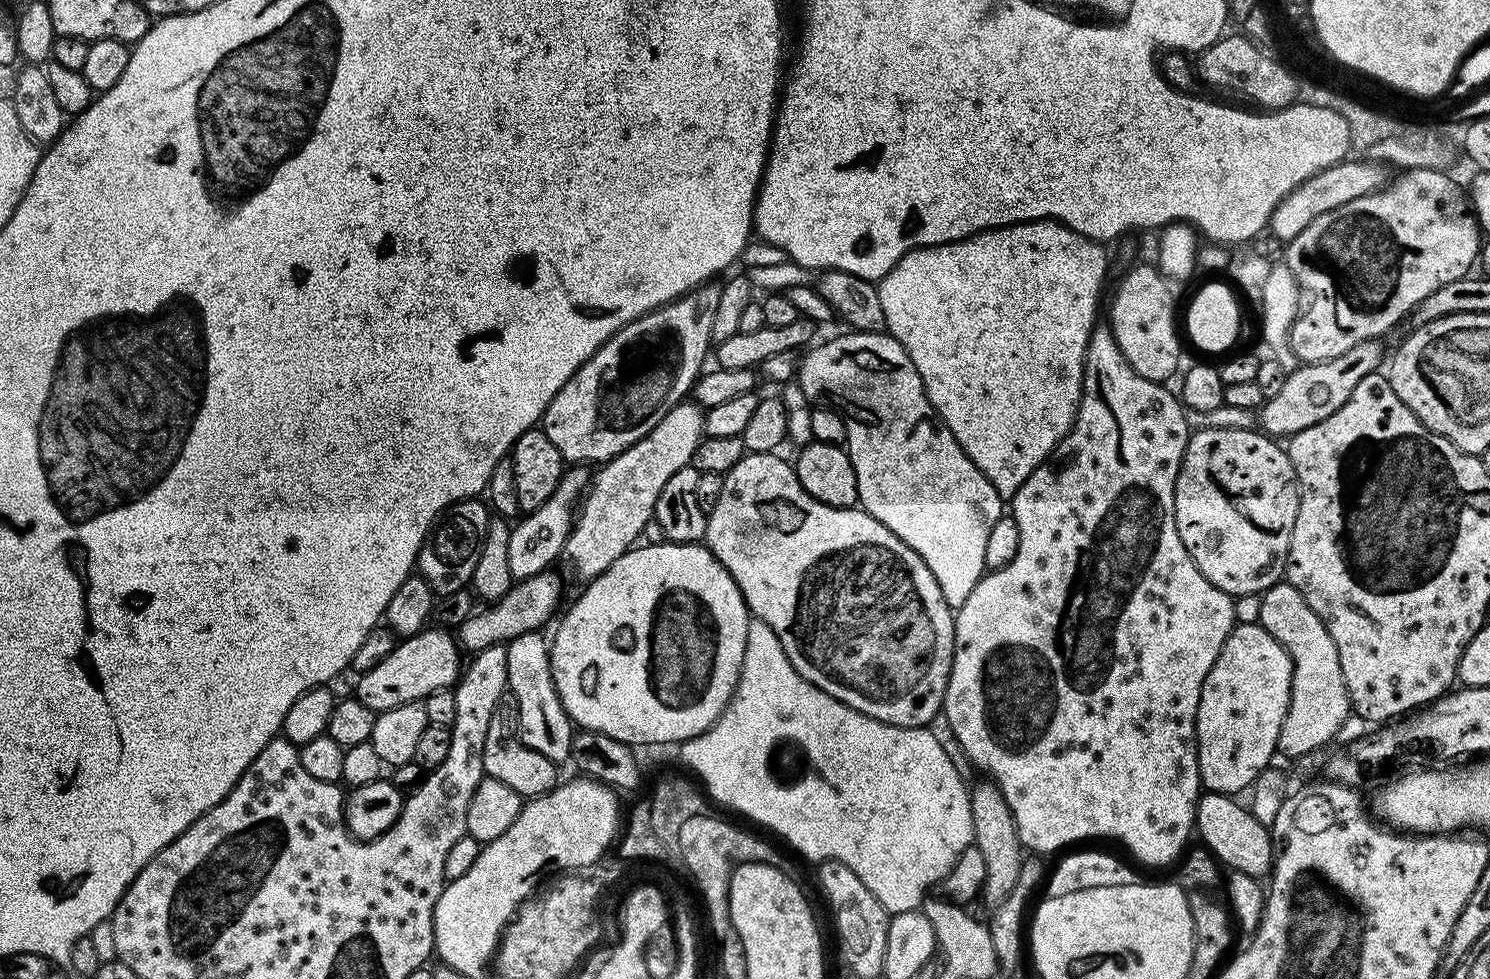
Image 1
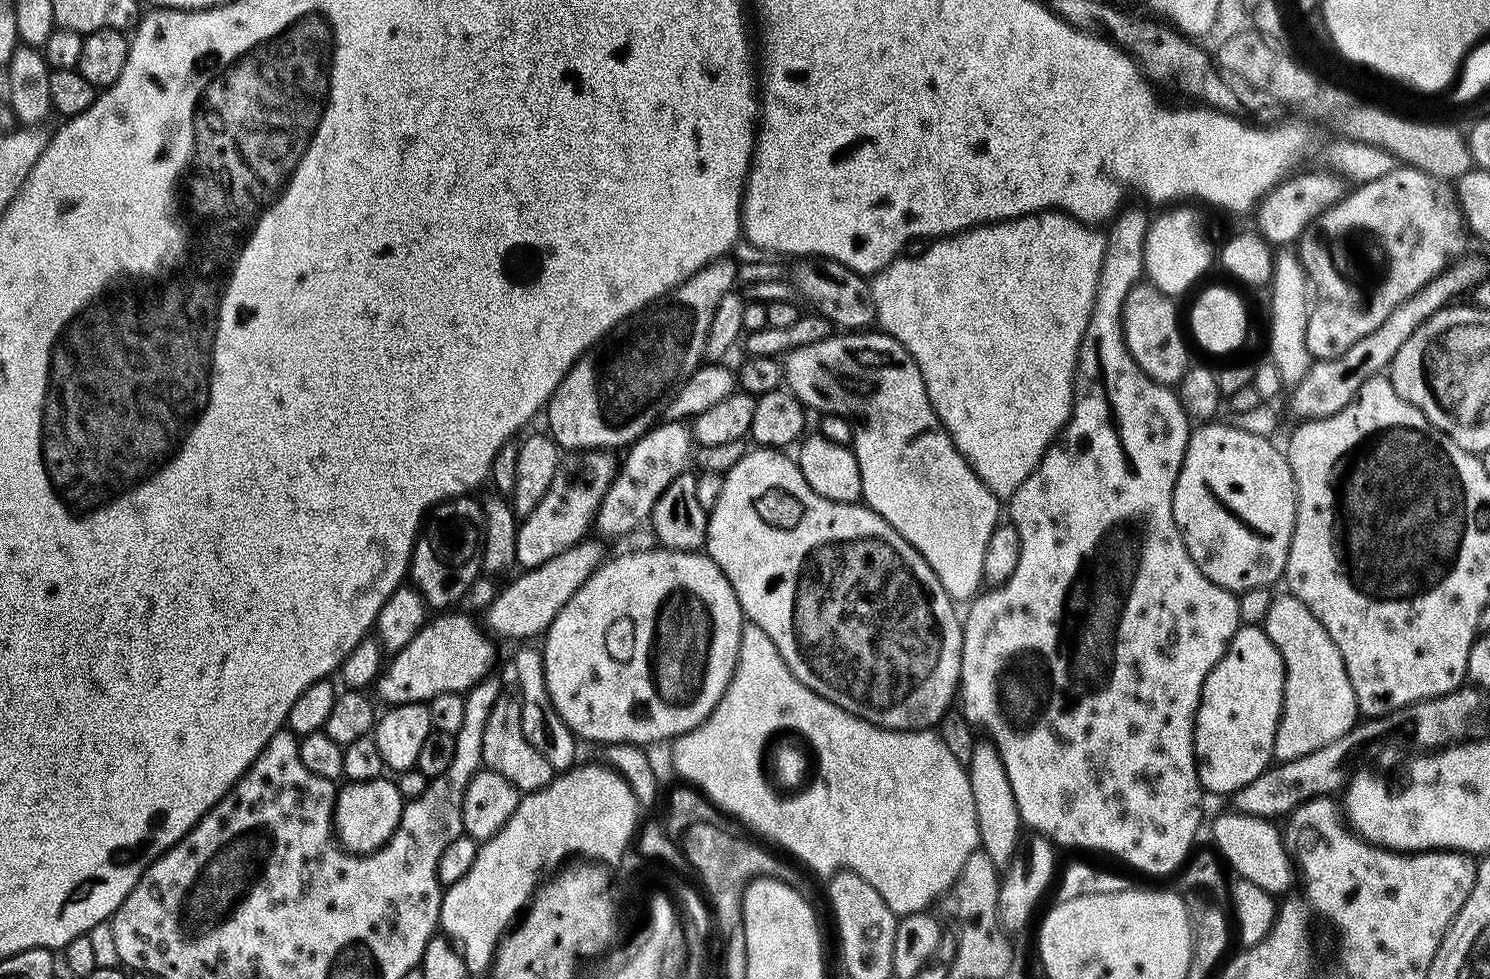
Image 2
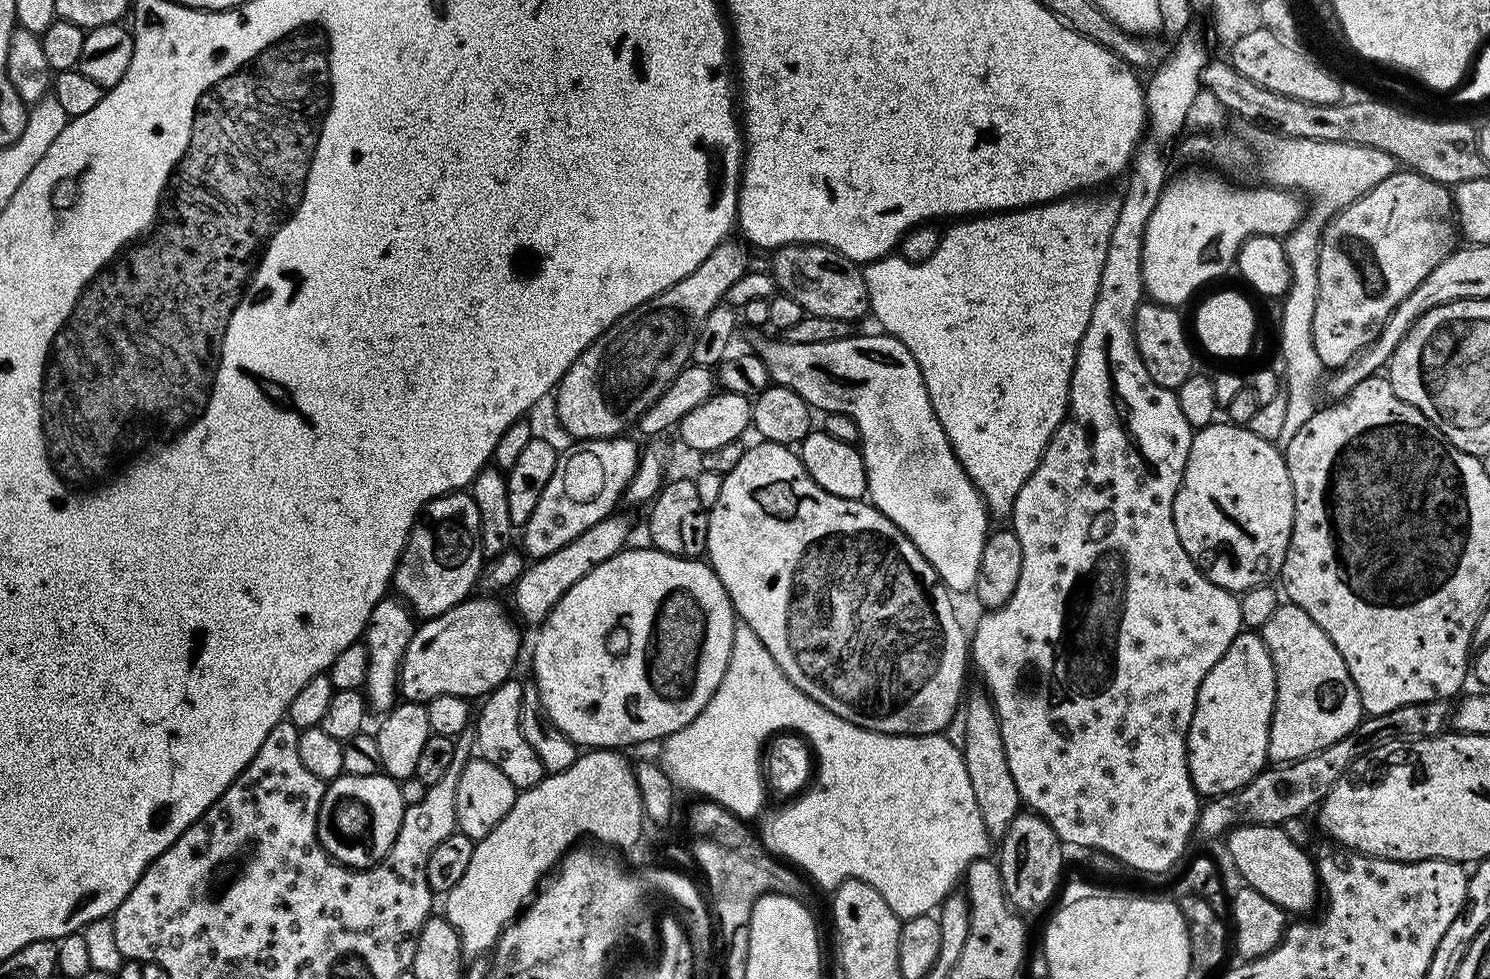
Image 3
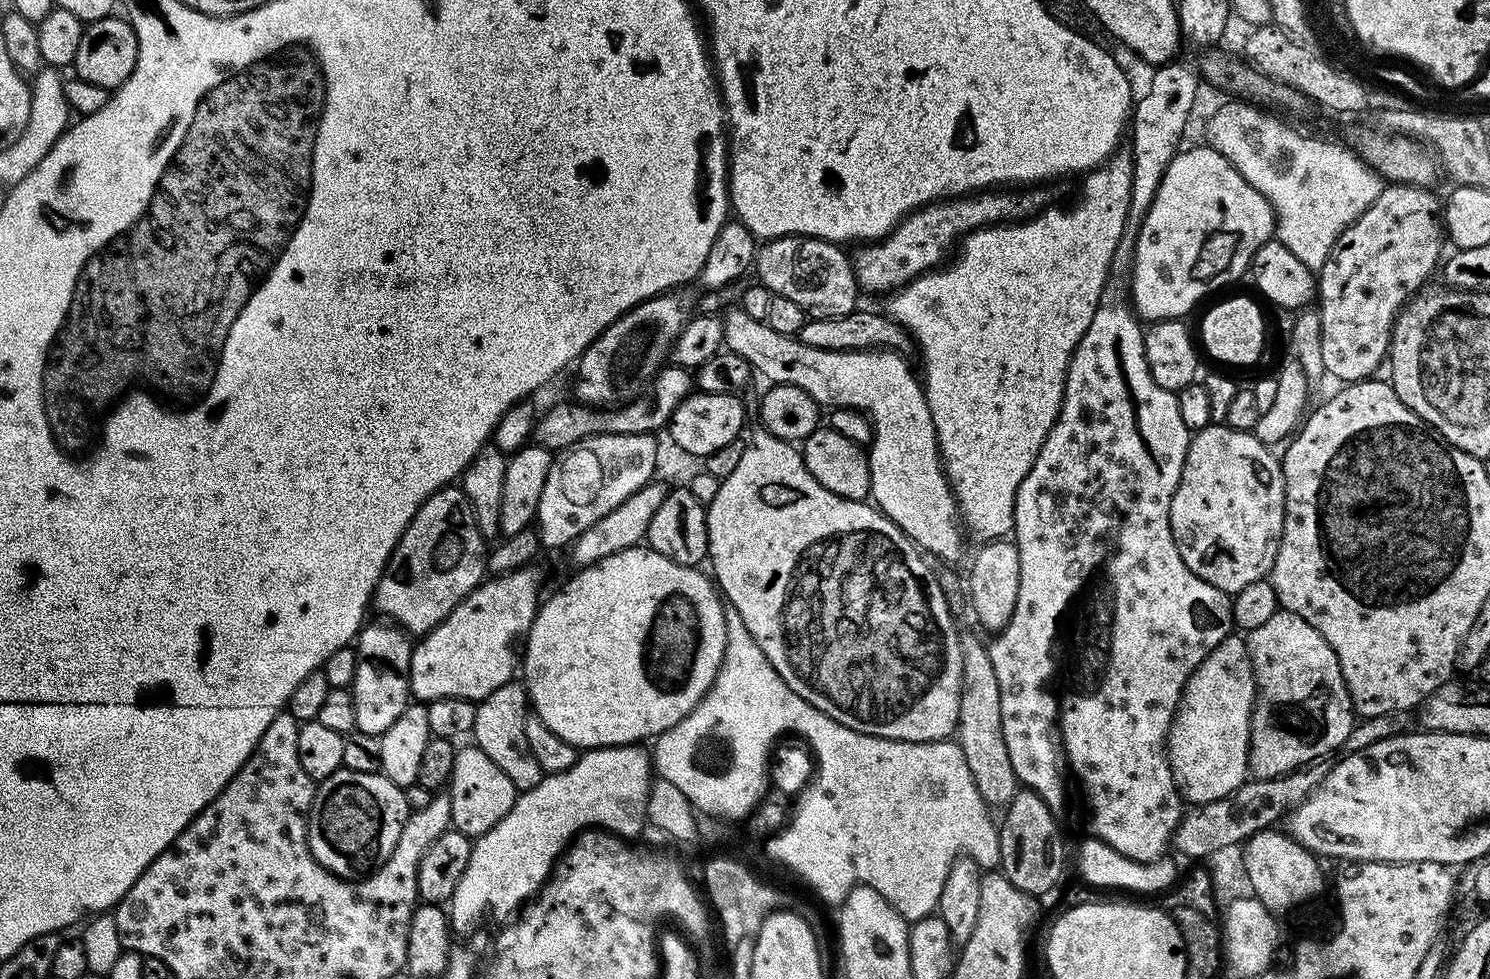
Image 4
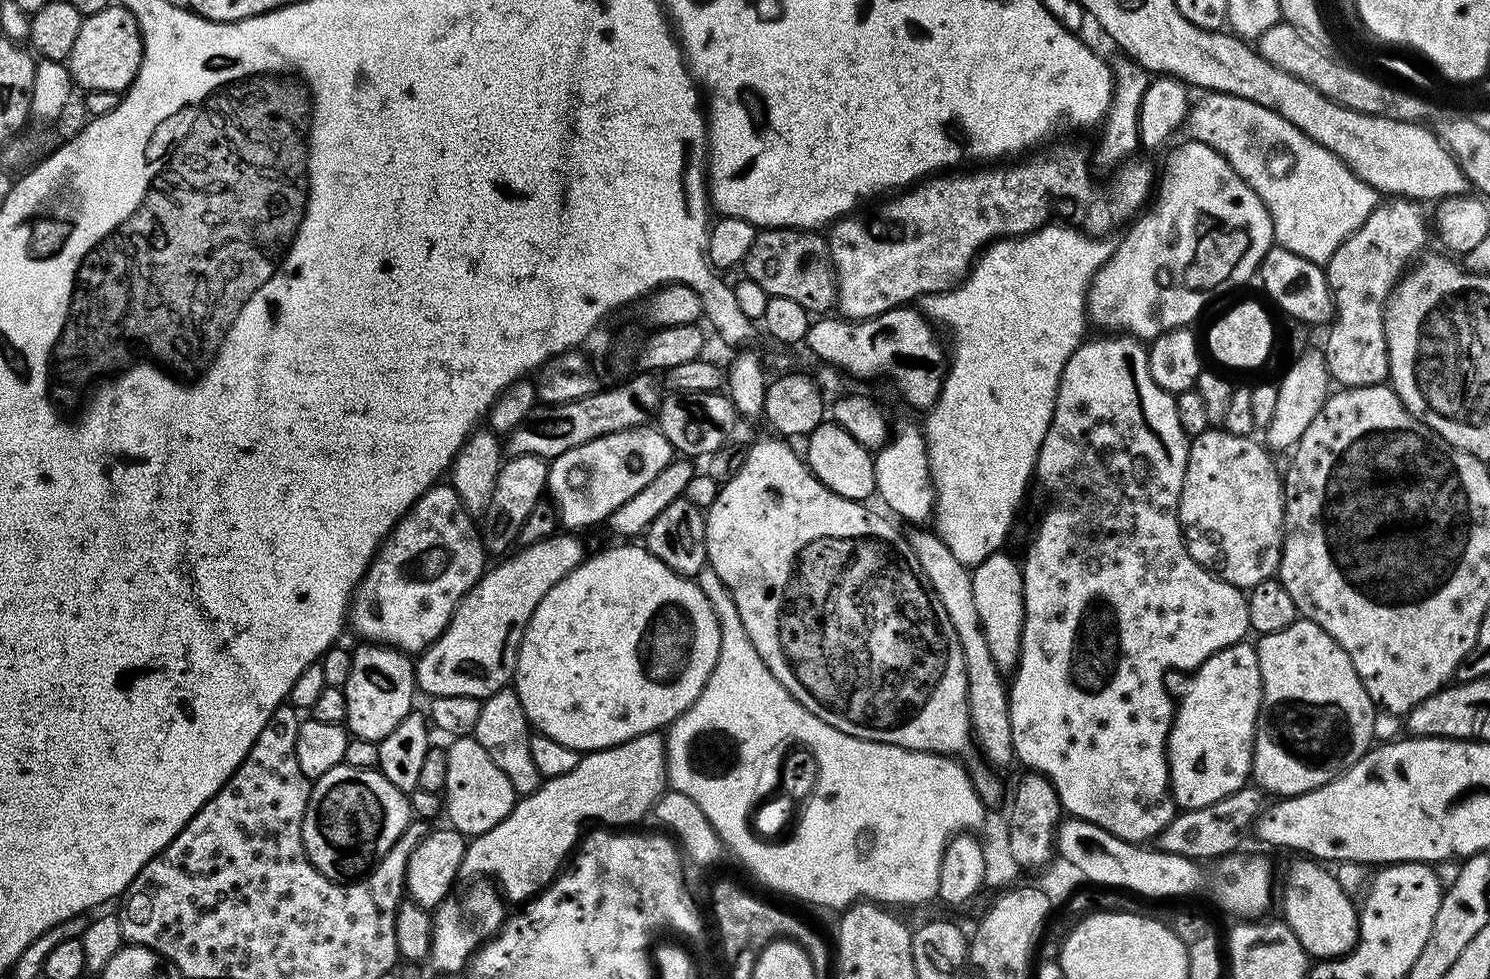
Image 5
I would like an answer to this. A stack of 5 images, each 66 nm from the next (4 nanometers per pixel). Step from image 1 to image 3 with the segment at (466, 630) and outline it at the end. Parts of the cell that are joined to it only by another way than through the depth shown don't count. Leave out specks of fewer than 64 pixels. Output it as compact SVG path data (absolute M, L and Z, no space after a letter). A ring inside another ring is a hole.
M613 514L602 518L602 522L594 522L590 530L582 530L582 534L578 534L574 542L566 542L562 550L554 550L554 554L533 559L524 569L524 573L518 577L510 592L513 604L511 607L514 612L516 607L515 615L521 621L524 619L526 623L533 626L543 624L550 610L562 598L562 594L566 594L566 590L570 590L570 586L574 586L578 578L586 578L586 574L594 570L594 566L602 566L606 558L614 558L614 554L624 551L629 543L628 535L631 532L631 522L624 516Z

